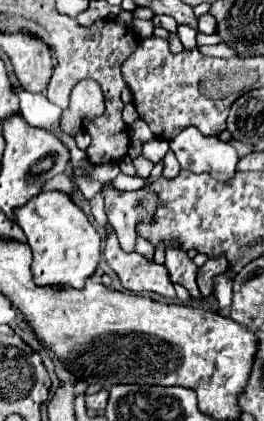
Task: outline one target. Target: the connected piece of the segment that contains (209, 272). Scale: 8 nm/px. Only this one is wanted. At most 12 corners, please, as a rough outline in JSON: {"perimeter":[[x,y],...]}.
{"perimeter":[[226,258],[208,260],[198,270],[202,296],[214,294],[214,276],[228,270]]}

